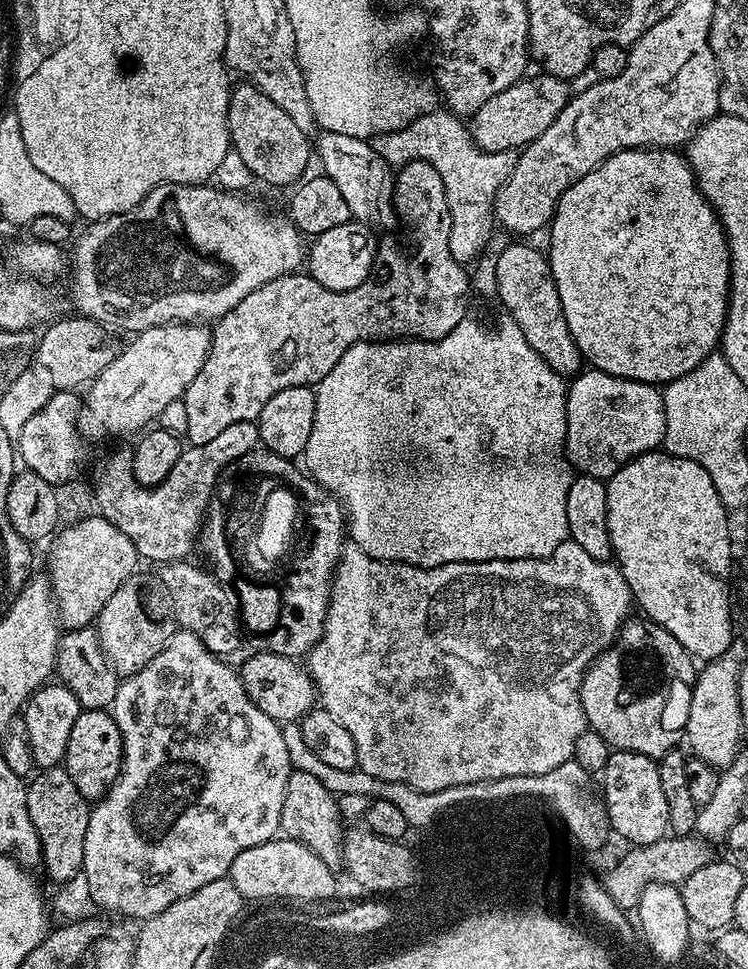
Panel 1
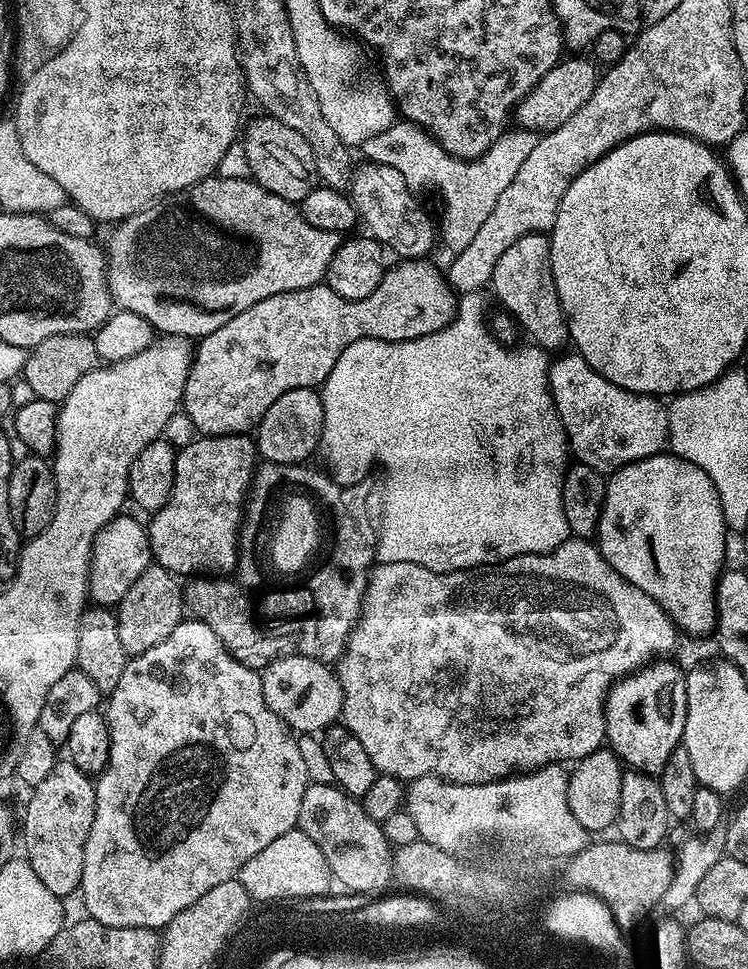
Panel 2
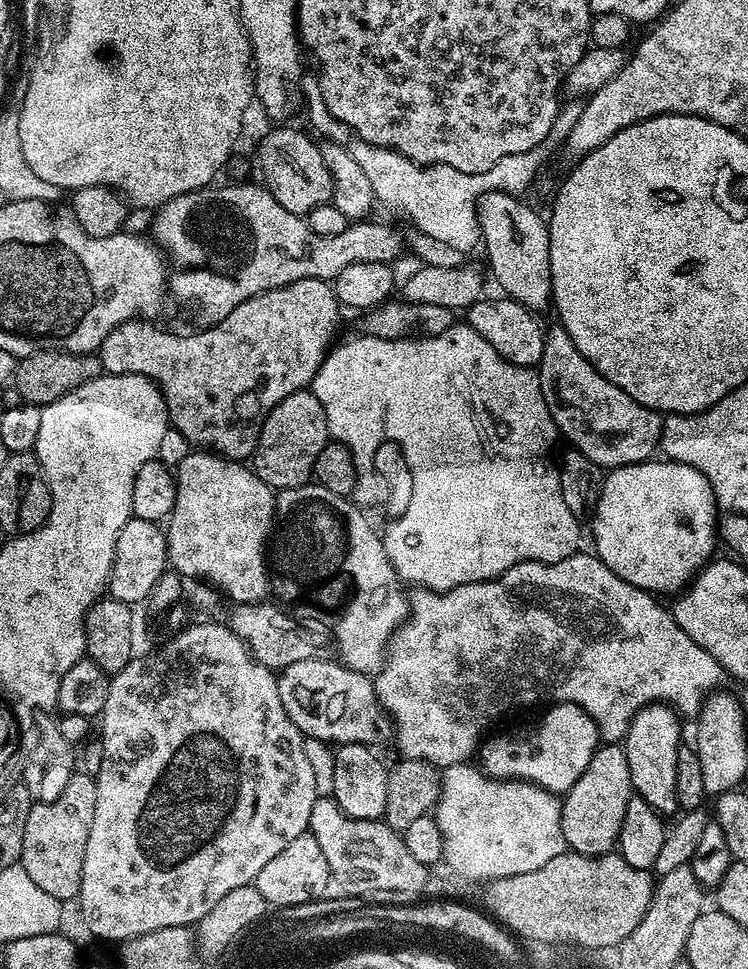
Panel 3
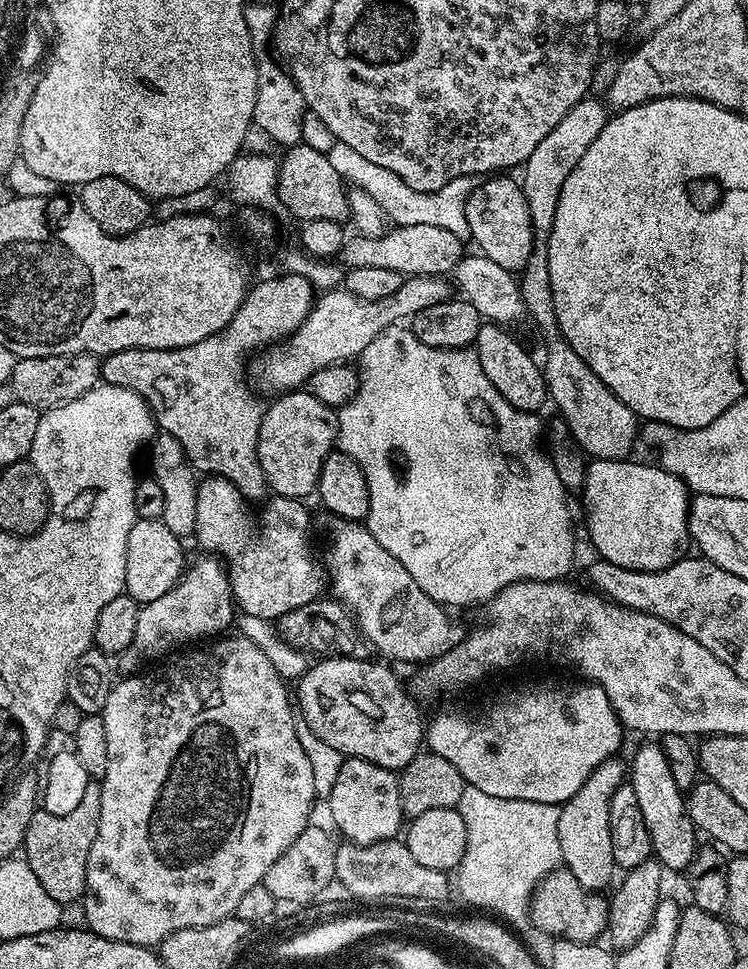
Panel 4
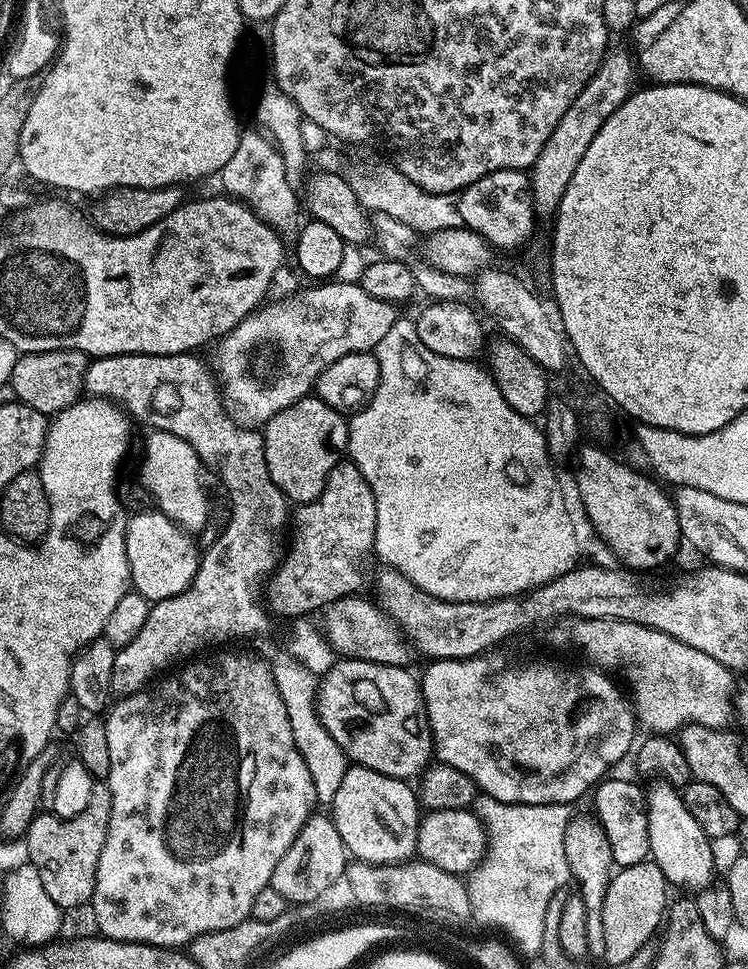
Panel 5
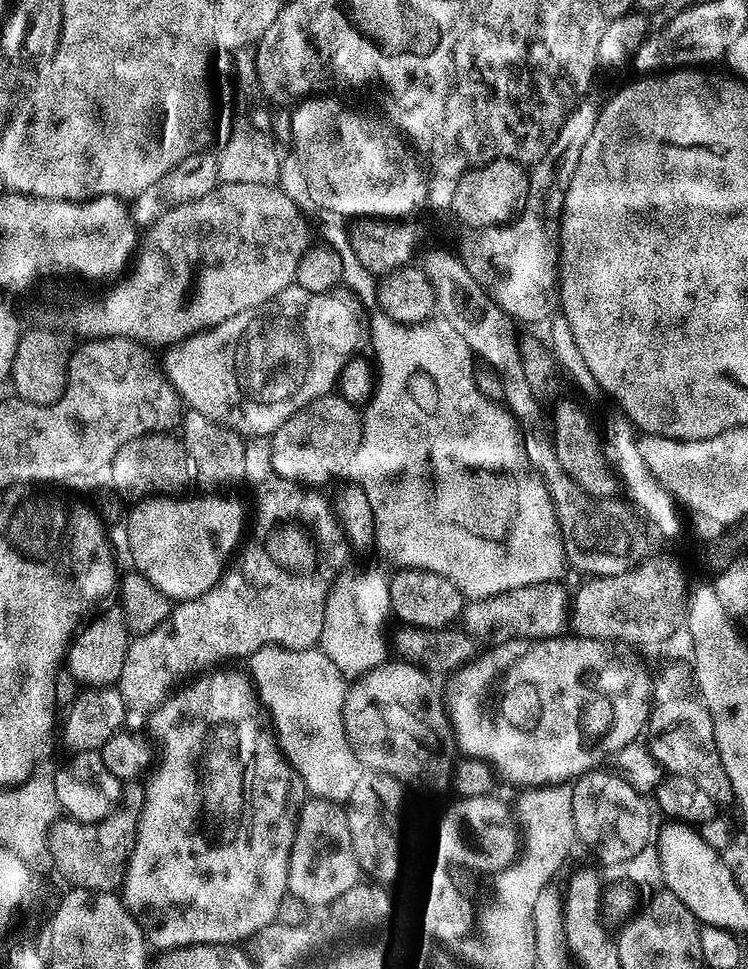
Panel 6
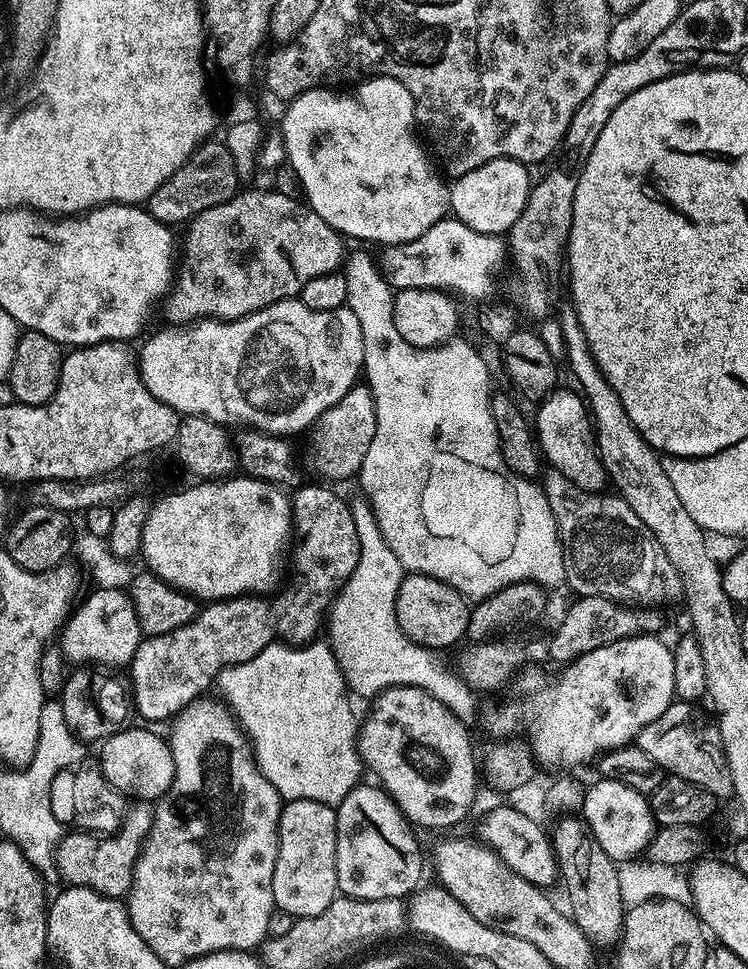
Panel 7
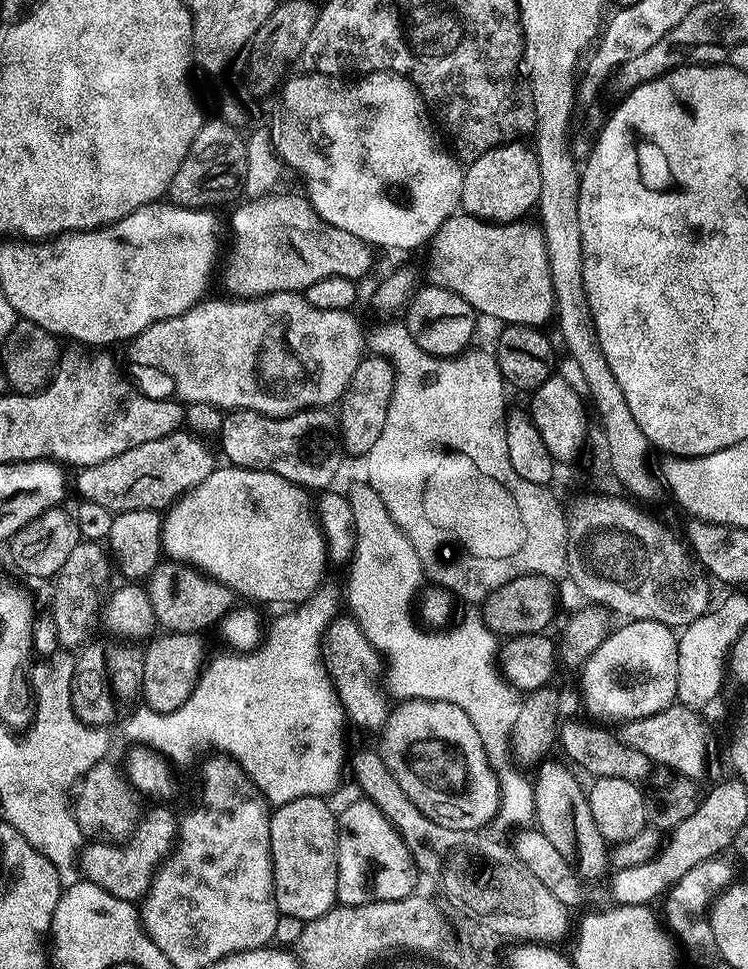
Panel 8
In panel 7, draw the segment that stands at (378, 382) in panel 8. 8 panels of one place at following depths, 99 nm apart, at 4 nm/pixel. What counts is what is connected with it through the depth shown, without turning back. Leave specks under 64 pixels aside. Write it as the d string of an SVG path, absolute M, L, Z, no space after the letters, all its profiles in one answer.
M357 383L337 404L325 410L307 433L308 460L313 470L325 476L323 479L328 482L344 480L347 476L355 477L366 458L366 450L370 450L370 442L374 442L375 425L372 389L367 383Z

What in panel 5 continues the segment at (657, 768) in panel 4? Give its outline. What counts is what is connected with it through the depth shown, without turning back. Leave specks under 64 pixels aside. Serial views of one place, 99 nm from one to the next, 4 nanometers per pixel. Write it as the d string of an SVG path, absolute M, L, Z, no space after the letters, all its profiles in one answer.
M656 782L646 792L648 801L648 850L654 867L665 875L673 889L689 888L696 894L713 887L716 876L716 856L712 853L713 841L694 822L686 810L683 795L673 785Z

